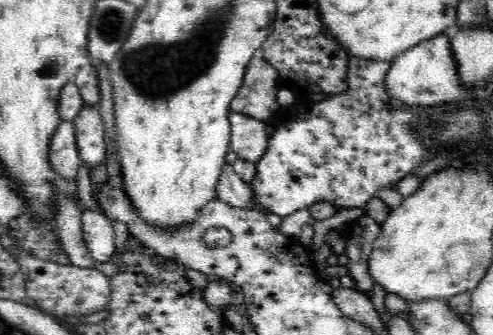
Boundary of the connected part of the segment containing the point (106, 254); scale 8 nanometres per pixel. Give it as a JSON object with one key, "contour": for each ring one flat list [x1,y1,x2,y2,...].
{"contour":[[89,208,82,213,82,233,88,250,99,263,110,262,116,252,116,233,106,214]]}

